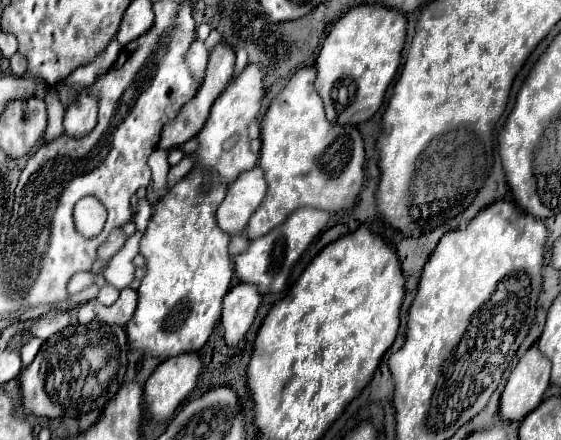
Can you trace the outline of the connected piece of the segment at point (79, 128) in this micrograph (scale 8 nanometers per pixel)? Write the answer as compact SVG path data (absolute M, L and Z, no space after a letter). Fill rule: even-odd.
M80 95L80 99L66 109L64 135L72 139L86 137L96 127L96 113L98 113L96 99L88 95Z

